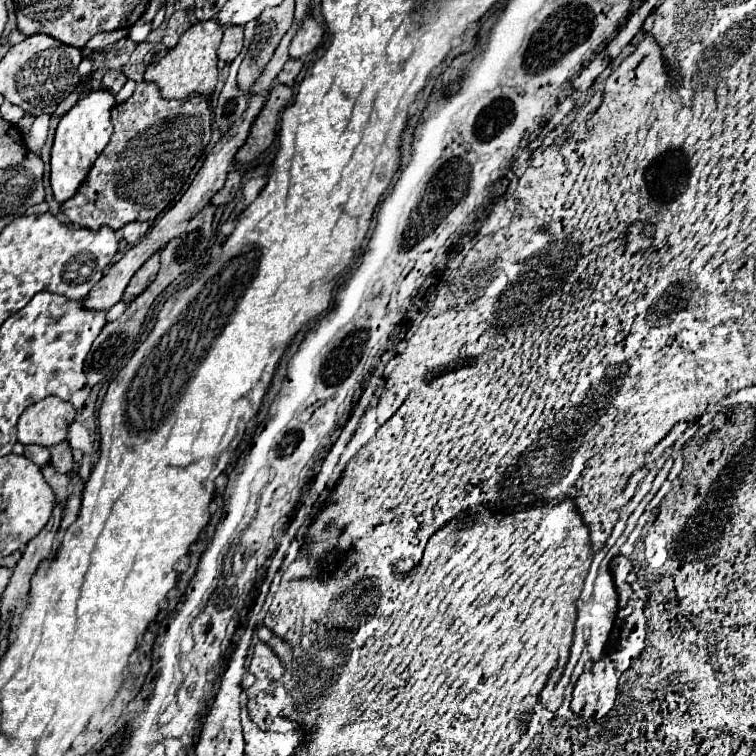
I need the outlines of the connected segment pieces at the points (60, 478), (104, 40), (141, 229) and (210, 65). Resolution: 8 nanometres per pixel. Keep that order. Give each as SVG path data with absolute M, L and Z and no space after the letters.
M45 465L41 471L45 475L45 481L51 485L53 493L55 493L55 499L65 507L65 503L69 499L69 485L71 485L69 475L59 475L51 465Z
M127 28L118 29L111 32L98 33L86 43L84 48L101 50L102 47L105 48L109 44L113 44L120 39L128 37L128 35L129 31Z
M131 223L131 225L125 225L119 235L121 235L129 245L135 245L135 243L139 243L139 241L147 235L149 229L151 229L151 223Z
M199 21L187 29L177 47L171 49L161 61L153 63L145 71L145 81L155 83L165 99L183 99L191 93L209 97L217 85L217 47L221 43L221 25L217 21Z

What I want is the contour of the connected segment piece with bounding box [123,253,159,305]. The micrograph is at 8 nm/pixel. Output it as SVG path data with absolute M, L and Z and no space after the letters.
M159 253L151 255L151 259L133 275L133 279L129 281L129 285L123 293L123 303L129 305L135 297L139 297L147 289L147 285L155 279L157 271L159 271Z

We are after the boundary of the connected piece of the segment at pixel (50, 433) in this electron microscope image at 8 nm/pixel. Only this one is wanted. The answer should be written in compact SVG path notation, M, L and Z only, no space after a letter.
M47 397L23 411L17 423L21 445L51 447L67 437L67 429L77 417L77 409L59 397Z

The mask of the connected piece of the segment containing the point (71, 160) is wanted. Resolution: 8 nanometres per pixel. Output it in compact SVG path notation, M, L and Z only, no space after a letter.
M99 89L83 95L79 103L67 115L61 117L51 151L51 189L57 203L65 203L67 199L75 197L75 193L87 179L91 165L107 147L113 133L113 123L111 123L113 105L115 105L113 95L105 89Z

